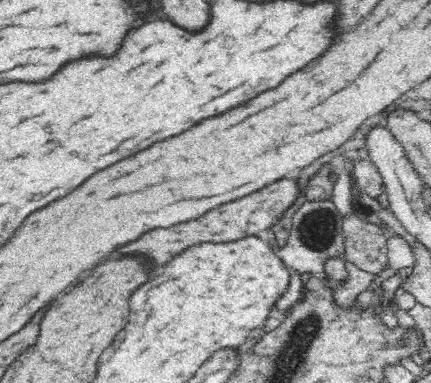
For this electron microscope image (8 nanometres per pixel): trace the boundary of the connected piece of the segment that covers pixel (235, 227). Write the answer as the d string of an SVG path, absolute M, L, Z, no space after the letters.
M282 178L264 190L258 190L254 194L248 194L242 198L237 198L234 202L228 202L224 206L218 206L210 212L206 212L202 218L182 222L178 226L162 228L162 230L150 230L142 238L126 244L120 248L122 254L146 254L150 256L156 264L164 264L172 260L176 254L180 254L184 248L198 244L198 242L232 242L246 235L256 235L260 230L268 230L272 224L276 224L282 217L282 214L298 200L300 196L300 186L297 178Z

